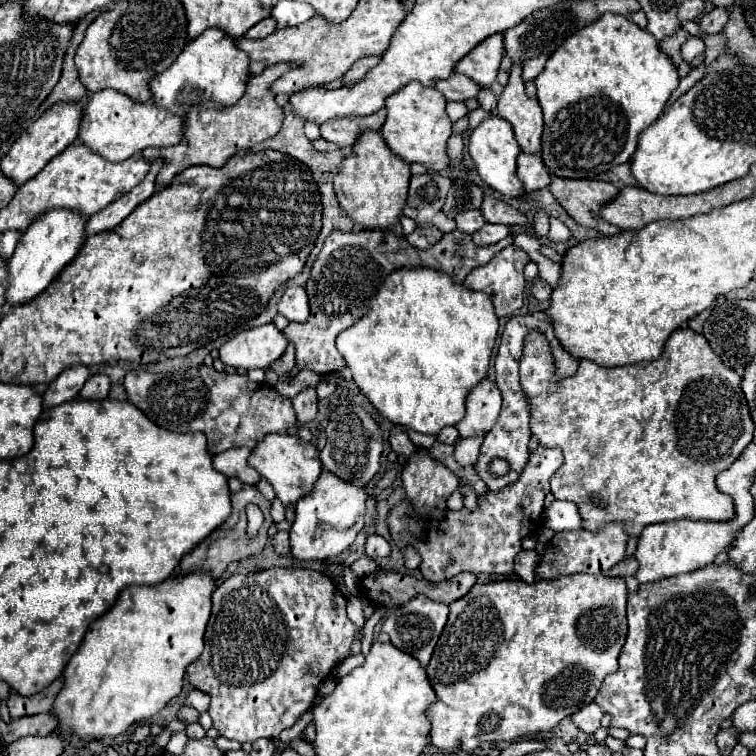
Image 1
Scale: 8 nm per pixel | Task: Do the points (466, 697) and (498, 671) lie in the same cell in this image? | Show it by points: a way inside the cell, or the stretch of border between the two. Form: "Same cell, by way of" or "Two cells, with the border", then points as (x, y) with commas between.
Same cell, by way of (477, 699)

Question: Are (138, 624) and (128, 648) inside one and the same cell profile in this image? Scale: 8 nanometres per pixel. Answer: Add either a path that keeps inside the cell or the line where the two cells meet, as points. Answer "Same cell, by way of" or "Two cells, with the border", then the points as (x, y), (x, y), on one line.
Same cell, by way of (136, 636)

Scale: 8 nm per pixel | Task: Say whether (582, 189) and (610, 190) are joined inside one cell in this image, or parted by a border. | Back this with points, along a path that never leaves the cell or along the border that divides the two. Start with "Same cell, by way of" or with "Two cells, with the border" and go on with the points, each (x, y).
Same cell, by way of (606, 196)

